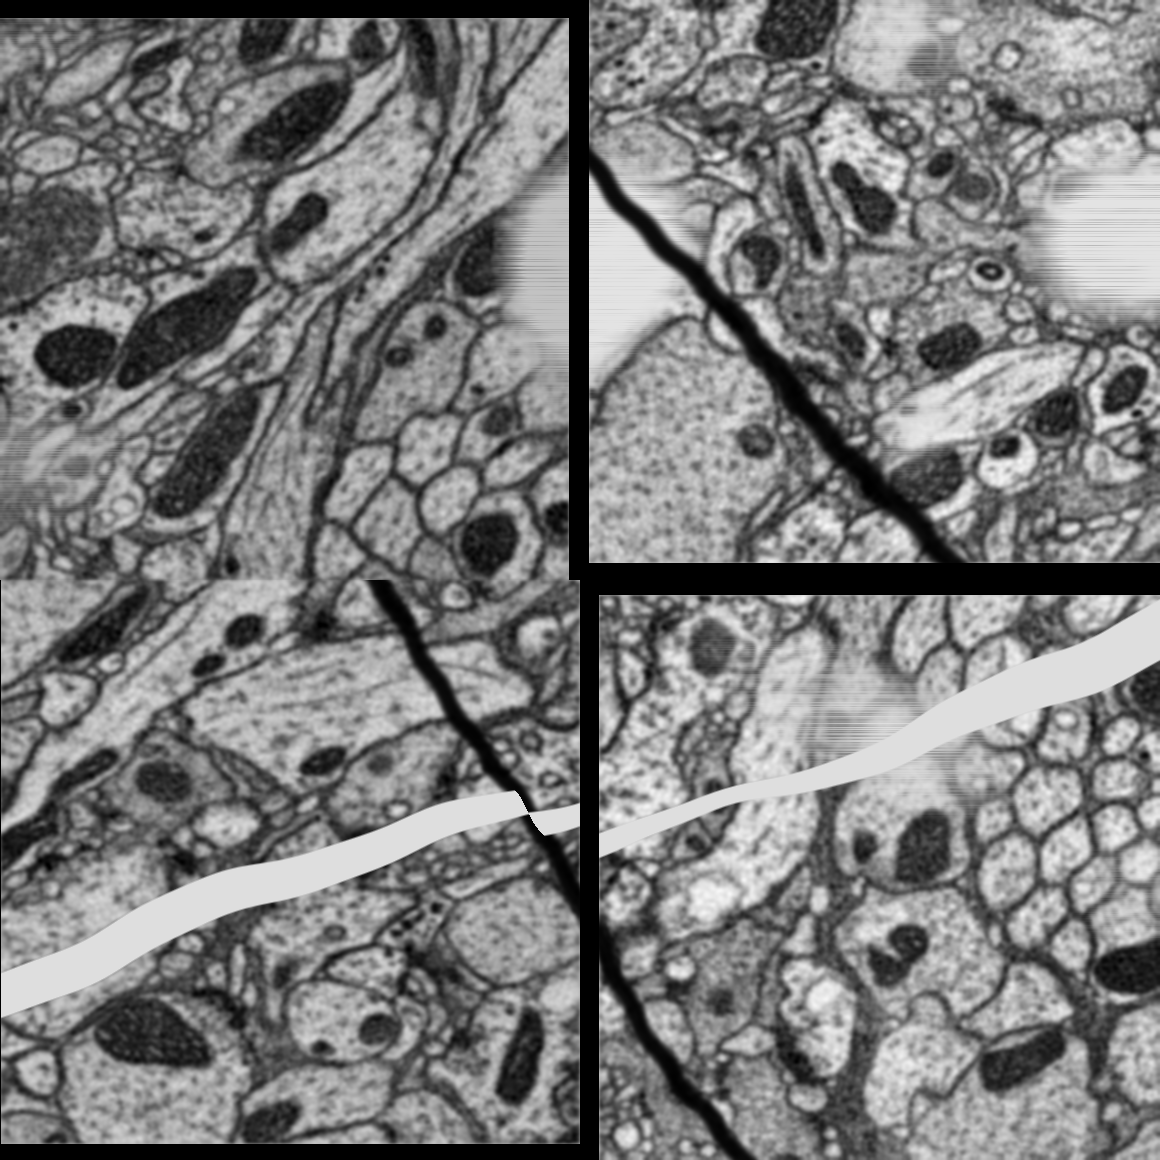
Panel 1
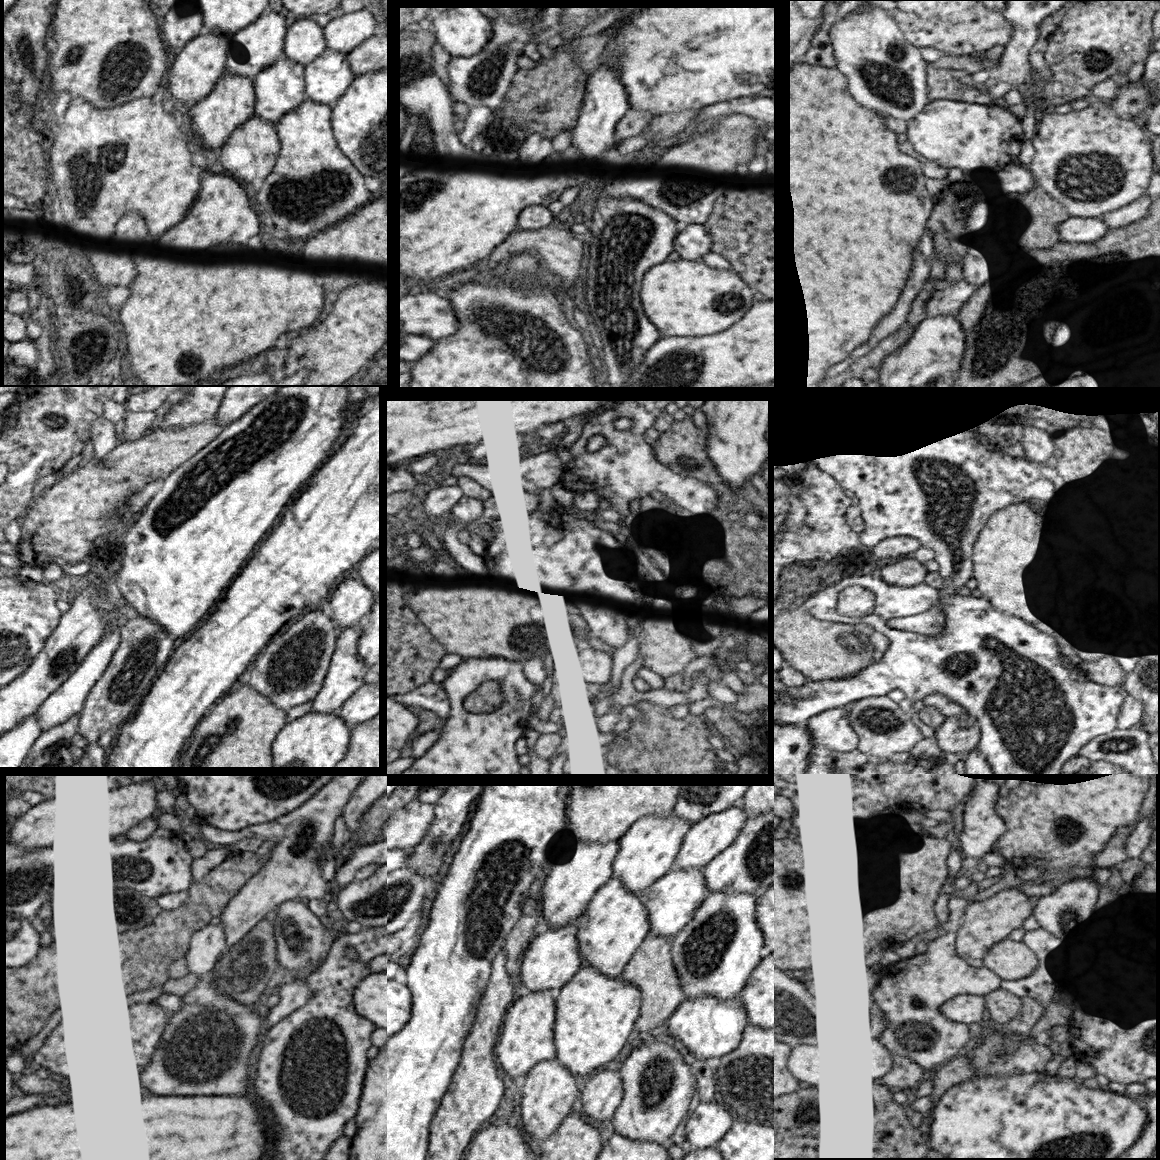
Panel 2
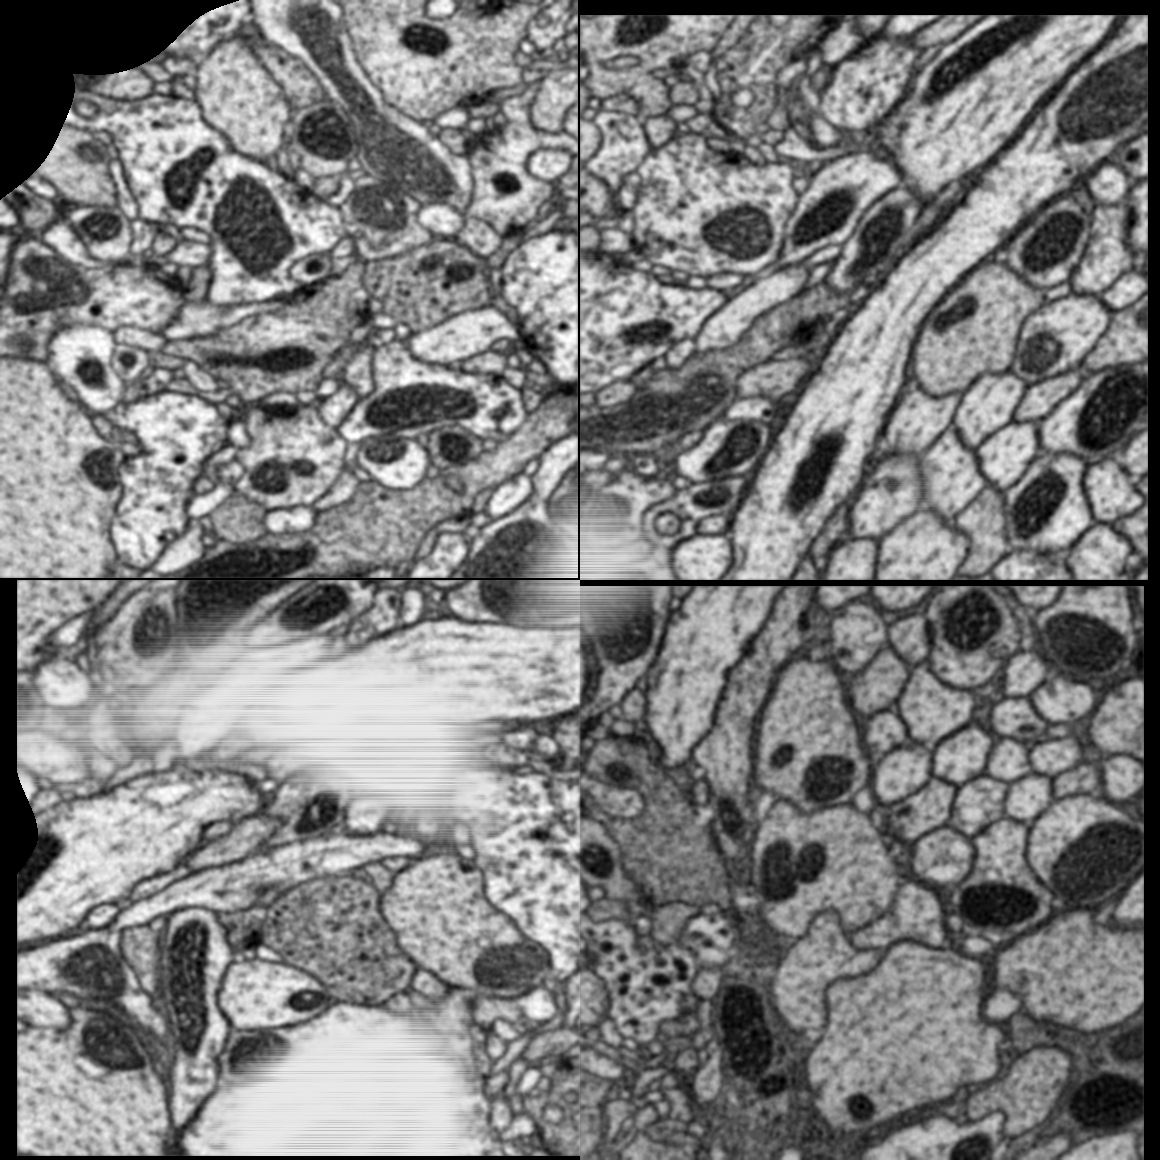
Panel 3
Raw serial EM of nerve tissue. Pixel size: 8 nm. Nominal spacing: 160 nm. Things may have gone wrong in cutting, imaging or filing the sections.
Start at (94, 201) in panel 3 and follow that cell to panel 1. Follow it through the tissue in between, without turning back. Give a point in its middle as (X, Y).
(641, 151)

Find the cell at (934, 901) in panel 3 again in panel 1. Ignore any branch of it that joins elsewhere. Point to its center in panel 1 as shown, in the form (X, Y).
(1032, 995)

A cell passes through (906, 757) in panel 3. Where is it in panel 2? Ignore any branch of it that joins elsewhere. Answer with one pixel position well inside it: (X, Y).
(198, 67)

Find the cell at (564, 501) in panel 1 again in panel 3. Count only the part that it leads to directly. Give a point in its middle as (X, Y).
(1105, 486)

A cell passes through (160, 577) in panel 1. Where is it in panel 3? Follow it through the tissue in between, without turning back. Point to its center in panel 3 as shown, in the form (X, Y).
(697, 563)

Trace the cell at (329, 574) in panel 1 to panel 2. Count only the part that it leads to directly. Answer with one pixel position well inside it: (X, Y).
(551, 960)

